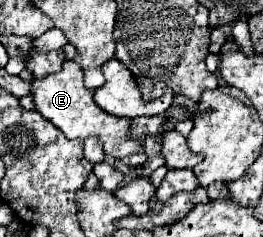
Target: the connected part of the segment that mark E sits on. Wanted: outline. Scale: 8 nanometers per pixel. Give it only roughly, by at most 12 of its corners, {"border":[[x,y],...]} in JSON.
{"border":[[66,61],[32,79],[36,111],[68,139],[98,135],[118,159],[144,147],[132,119],[108,115]]}

